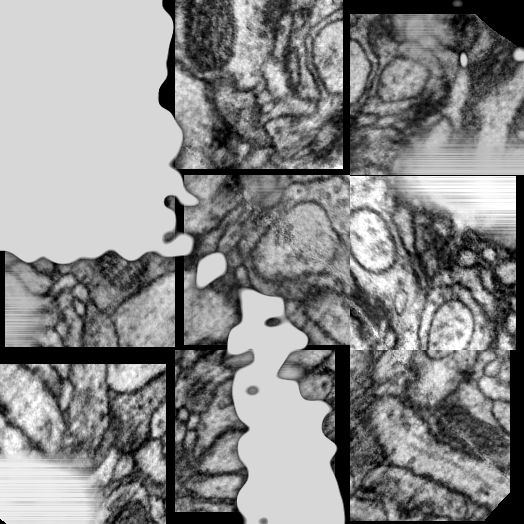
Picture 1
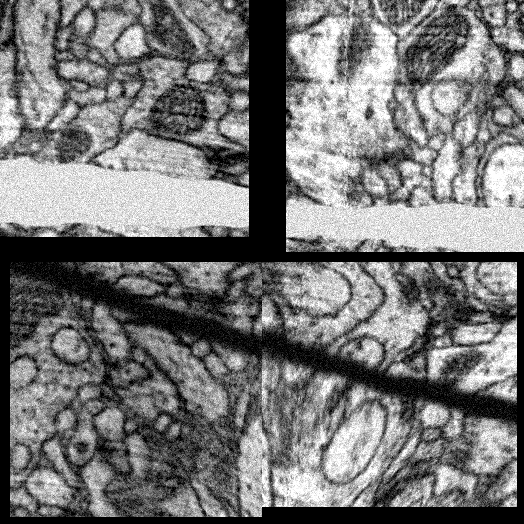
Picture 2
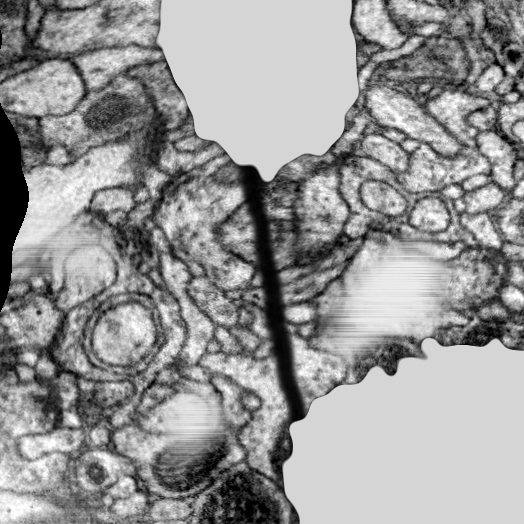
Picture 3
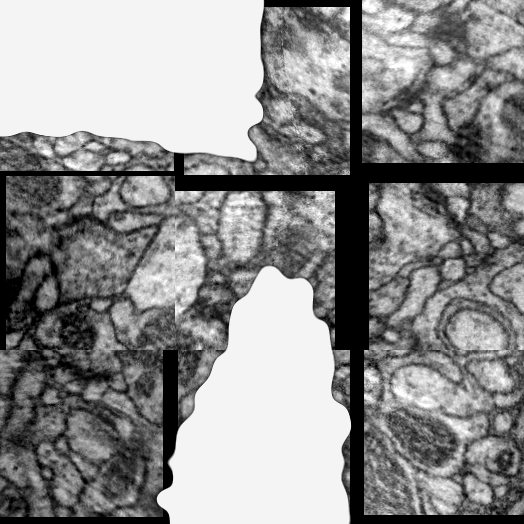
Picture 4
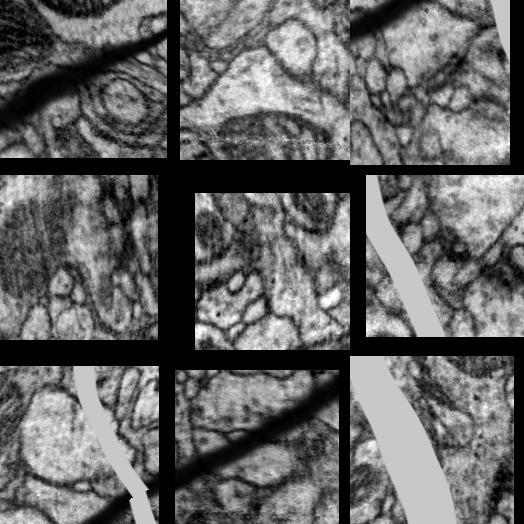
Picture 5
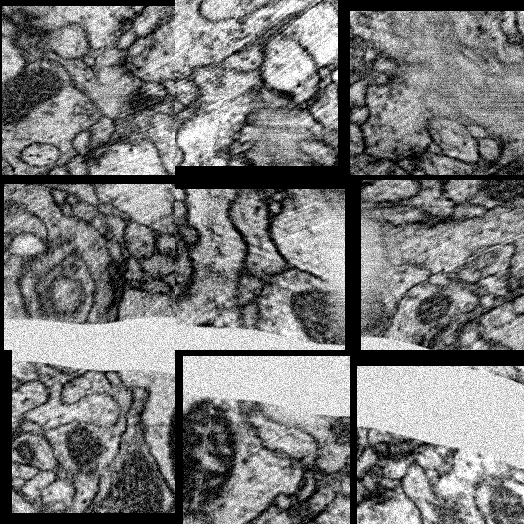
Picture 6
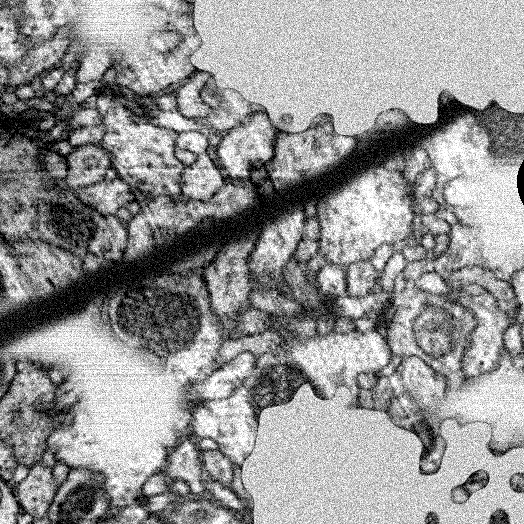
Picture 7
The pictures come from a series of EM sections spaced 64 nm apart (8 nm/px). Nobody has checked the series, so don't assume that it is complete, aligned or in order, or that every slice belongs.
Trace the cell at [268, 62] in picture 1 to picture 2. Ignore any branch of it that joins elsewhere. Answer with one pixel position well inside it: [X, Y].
[448, 161]

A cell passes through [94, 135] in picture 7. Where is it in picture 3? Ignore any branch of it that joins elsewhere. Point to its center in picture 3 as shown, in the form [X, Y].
[484, 120]

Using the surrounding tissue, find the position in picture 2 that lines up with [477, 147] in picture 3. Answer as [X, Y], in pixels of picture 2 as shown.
[128, 336]

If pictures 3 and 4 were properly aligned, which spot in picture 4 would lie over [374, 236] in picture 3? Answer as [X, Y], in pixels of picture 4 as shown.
[183, 230]

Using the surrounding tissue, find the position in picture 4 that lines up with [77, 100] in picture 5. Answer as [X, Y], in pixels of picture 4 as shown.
[485, 362]

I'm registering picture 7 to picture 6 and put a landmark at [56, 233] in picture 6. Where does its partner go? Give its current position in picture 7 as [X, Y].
[444, 277]

